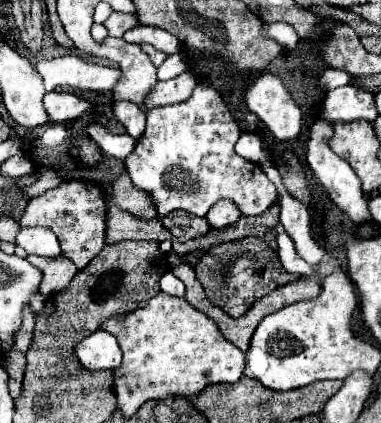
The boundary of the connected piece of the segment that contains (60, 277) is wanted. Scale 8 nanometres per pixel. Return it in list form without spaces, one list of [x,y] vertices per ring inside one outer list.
[[[27,256],[27,260],[43,272],[43,282],[39,288],[43,296],[49,296],[49,294],[63,290],[77,272],[77,266],[73,262],[67,262],[65,256],[57,256],[57,258]]]

